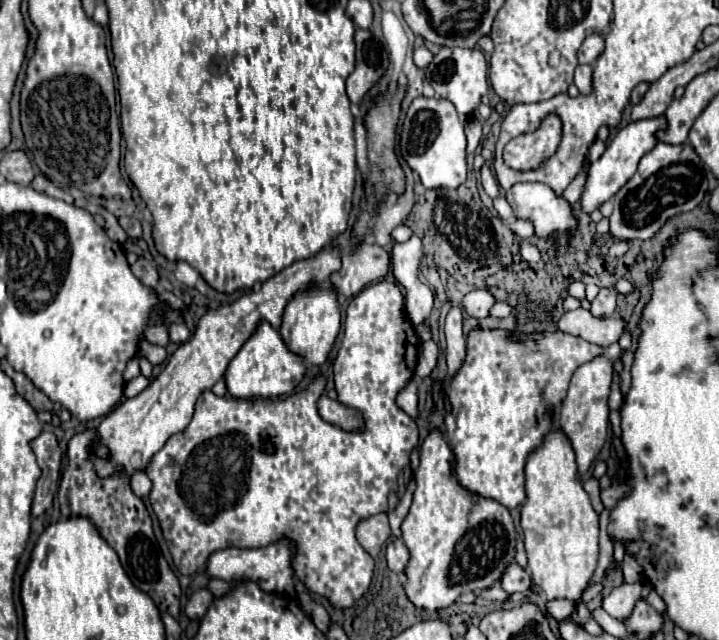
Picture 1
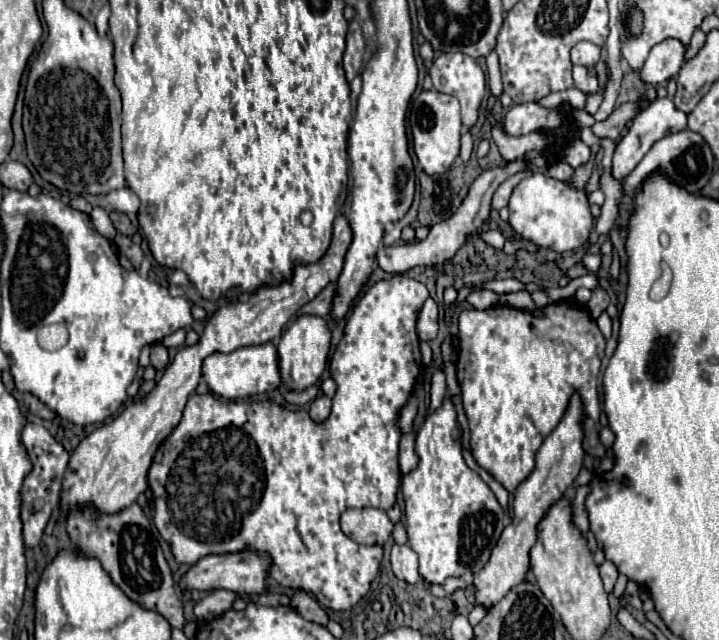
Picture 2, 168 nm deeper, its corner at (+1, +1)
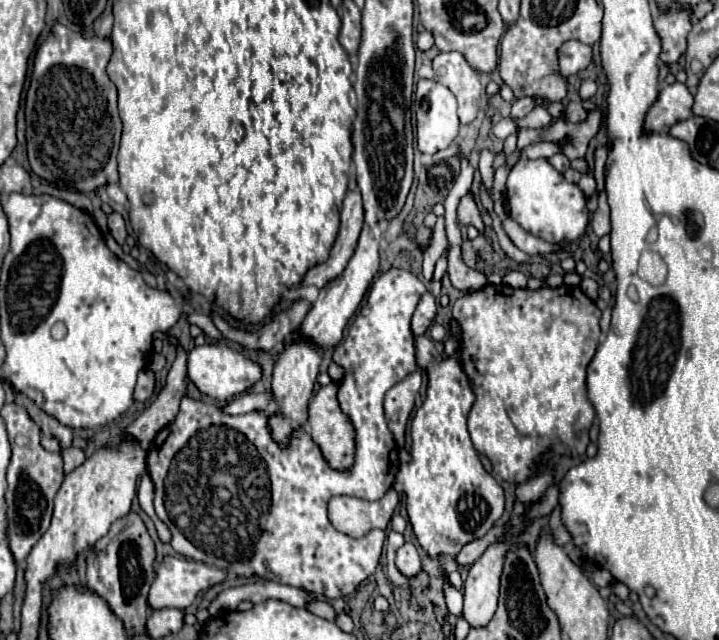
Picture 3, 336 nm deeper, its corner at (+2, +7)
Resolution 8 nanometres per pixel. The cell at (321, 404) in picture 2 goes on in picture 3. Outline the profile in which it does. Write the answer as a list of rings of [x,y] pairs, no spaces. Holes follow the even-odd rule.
[[[330,383],[326,387],[320,387],[320,391],[312,397],[312,401],[308,405],[306,431],[312,435],[314,443],[318,443],[318,447],[322,449],[330,467],[348,469],[354,461],[354,429],[352,429],[348,417],[340,411],[336,391],[338,391],[338,383]]]

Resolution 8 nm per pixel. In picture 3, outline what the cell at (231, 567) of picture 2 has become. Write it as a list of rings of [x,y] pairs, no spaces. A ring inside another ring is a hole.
[[[166,555],[164,561],[160,563],[160,567],[156,569],[156,581],[152,583],[150,589],[150,597],[148,597],[148,605],[150,609],[164,609],[164,607],[176,607],[176,609],[186,609],[188,605],[192,605],[194,597],[200,591],[206,591],[208,587],[216,585],[216,583],[224,583],[226,579],[226,571],[202,563],[202,561],[192,561],[192,559],[184,559],[184,557],[172,557]]]

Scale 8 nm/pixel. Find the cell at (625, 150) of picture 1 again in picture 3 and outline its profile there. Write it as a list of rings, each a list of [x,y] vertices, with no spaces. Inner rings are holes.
[[[684,83],[666,85],[646,113],[644,133],[660,133],[664,127],[672,127],[674,123],[688,119],[692,115],[692,103],[694,97]]]

